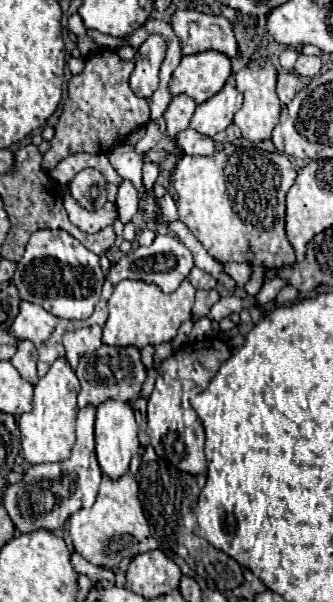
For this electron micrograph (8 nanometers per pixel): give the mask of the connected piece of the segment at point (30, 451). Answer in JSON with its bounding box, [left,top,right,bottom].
[19,358,79,464]

